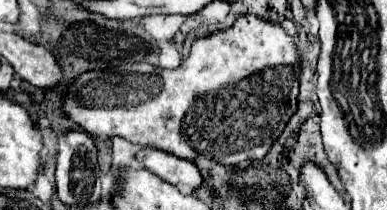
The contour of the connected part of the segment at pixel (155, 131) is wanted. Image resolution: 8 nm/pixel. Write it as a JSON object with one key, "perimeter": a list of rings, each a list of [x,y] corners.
{"perimeter":[[[240,16],[232,28],[228,28],[224,32],[214,32],[208,38],[196,40],[192,44],[190,56],[176,70],[162,70],[162,68],[156,70],[156,66],[152,66],[152,64],[132,62],[132,64],[126,64],[122,68],[116,68],[116,70],[88,70],[88,72],[84,72],[72,84],[68,84],[68,92],[64,92],[64,96],[62,96],[62,110],[68,114],[68,118],[72,122],[76,122],[80,126],[80,130],[86,130],[92,136],[106,136],[106,138],[120,136],[120,138],[136,144],[136,146],[154,146],[158,150],[166,150],[166,152],[180,156],[180,158],[186,158],[186,160],[194,160],[198,154],[204,154],[204,156],[208,156],[220,164],[238,164],[244,160],[264,158],[268,154],[268,150],[272,148],[272,144],[276,142],[276,138],[282,134],[290,116],[296,112],[298,72],[300,72],[300,64],[298,64],[298,54],[296,54],[294,42],[290,40],[290,36],[280,26],[270,24],[266,20],[260,20],[256,16]]]}

